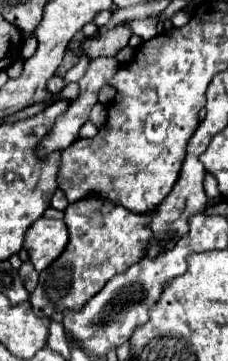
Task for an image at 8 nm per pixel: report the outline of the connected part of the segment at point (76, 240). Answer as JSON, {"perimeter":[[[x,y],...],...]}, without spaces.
{"perimeter":[[[88,195],[76,203],[70,203],[66,209],[64,209],[64,223],[68,227],[68,233],[70,233],[70,241],[64,249],[64,253],[50,265],[46,267],[44,271],[40,271],[40,281],[38,281],[38,287],[34,289],[34,293],[30,295],[30,303],[32,303],[32,309],[38,317],[50,317],[54,311],[62,311],[62,307],[68,307],[68,309],[80,309],[94,293],[98,293],[104,283],[126,271],[130,265],[138,263],[142,257],[144,257],[144,251],[146,251],[146,245],[150,243],[150,227],[148,223],[152,221],[156,211],[148,211],[148,213],[132,213],[128,211],[126,207],[120,207],[100,195]]]}

